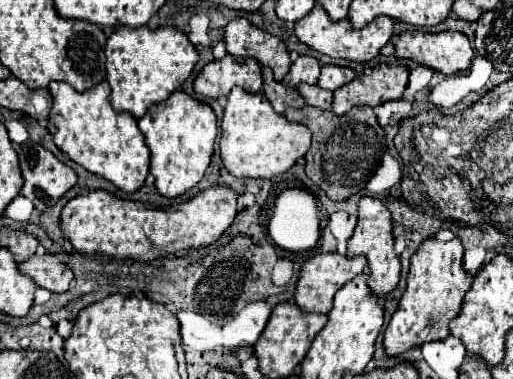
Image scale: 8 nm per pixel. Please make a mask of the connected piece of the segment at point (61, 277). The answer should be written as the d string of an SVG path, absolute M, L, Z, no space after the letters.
M45 253L41 257L33 255L19 265L19 271L31 277L37 287L45 287L51 293L65 293L73 279L73 271L61 263L59 255L51 253Z

